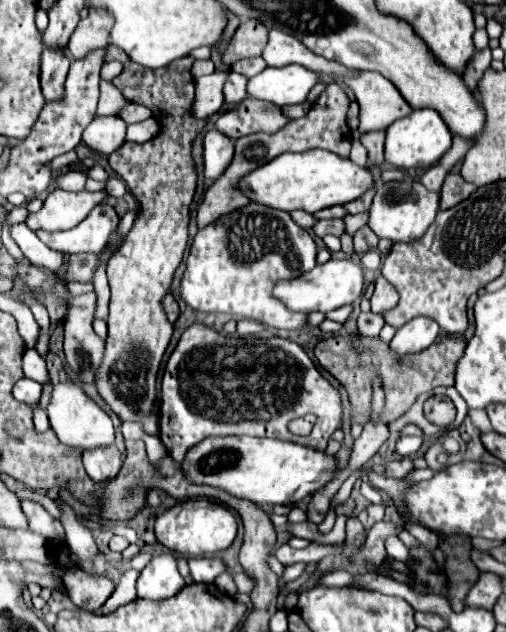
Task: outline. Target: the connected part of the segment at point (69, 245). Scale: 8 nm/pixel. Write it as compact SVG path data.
M98 204L90 214L76 226L64 232L36 232L36 236L56 252L76 254L76 252L94 252L98 254L106 244L120 218L108 204Z

